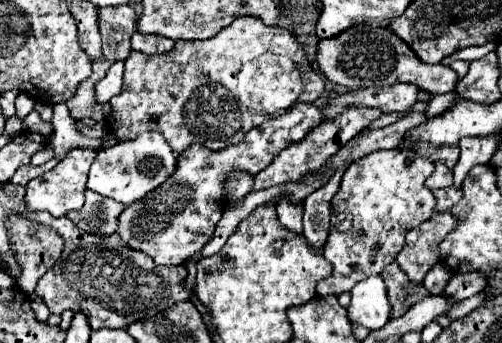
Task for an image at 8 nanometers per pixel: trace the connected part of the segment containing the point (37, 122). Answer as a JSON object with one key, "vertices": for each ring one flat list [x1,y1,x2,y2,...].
{"vertices":[[33,111,33,113,29,113,29,115,25,117,23,125,25,125,25,129,35,131,35,133,41,133,41,135,45,135,45,137,51,133,51,125,49,125,49,123,45,123,45,121,41,121,41,117,39,117,35,111]]}

